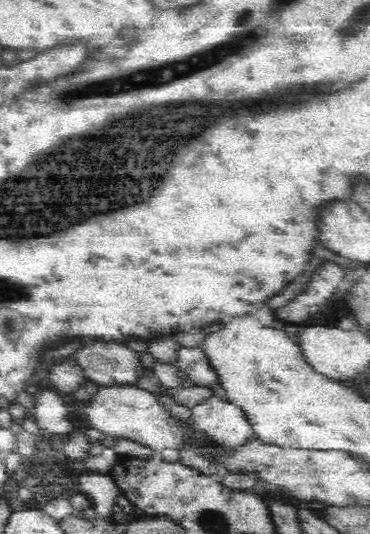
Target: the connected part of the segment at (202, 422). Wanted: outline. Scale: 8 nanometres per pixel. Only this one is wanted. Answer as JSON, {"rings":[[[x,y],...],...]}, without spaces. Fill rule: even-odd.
{"rings":[[[215,394],[190,409],[190,420],[198,432],[224,447],[244,444],[254,436],[242,409]]]}

